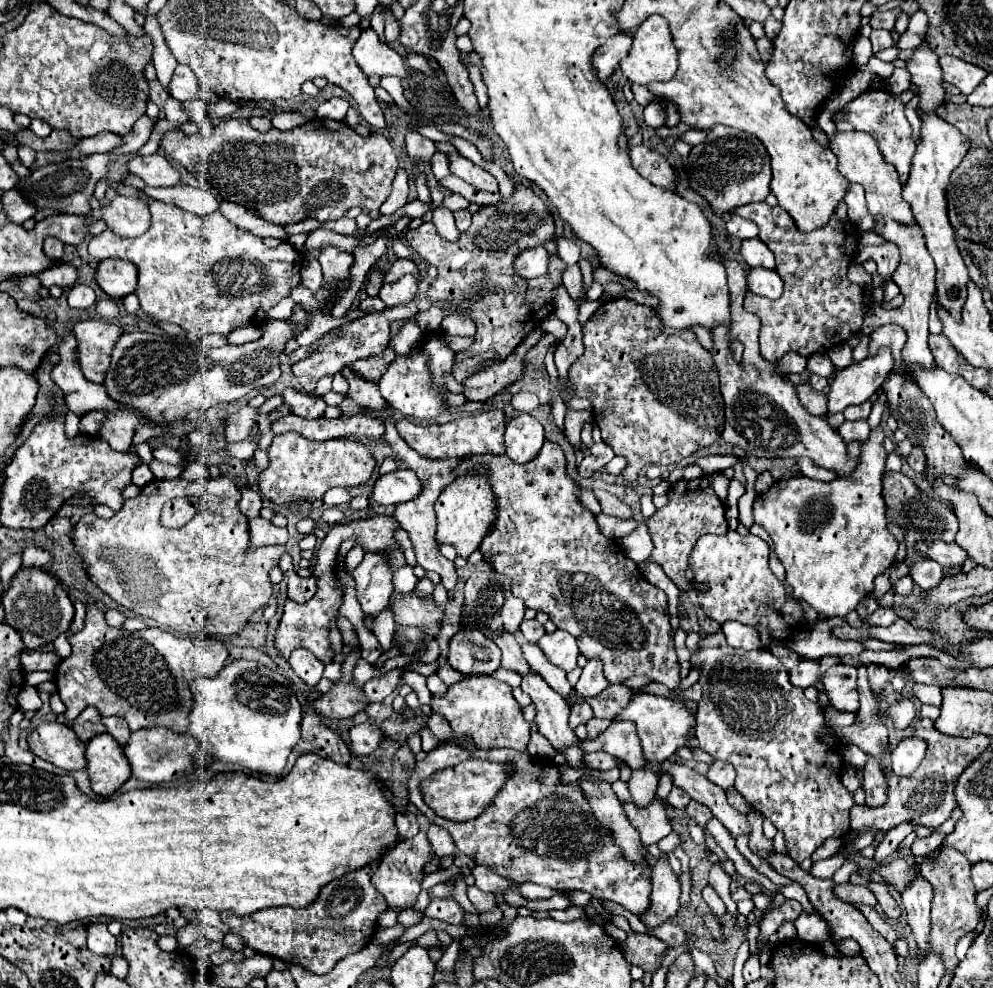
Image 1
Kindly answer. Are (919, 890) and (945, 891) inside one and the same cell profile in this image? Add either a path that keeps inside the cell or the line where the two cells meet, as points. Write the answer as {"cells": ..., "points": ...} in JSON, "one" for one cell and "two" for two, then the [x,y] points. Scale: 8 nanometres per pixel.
{"cells":"two","points":[[918,868],[922,876],[928,880],[934,889],[927,953]]}

